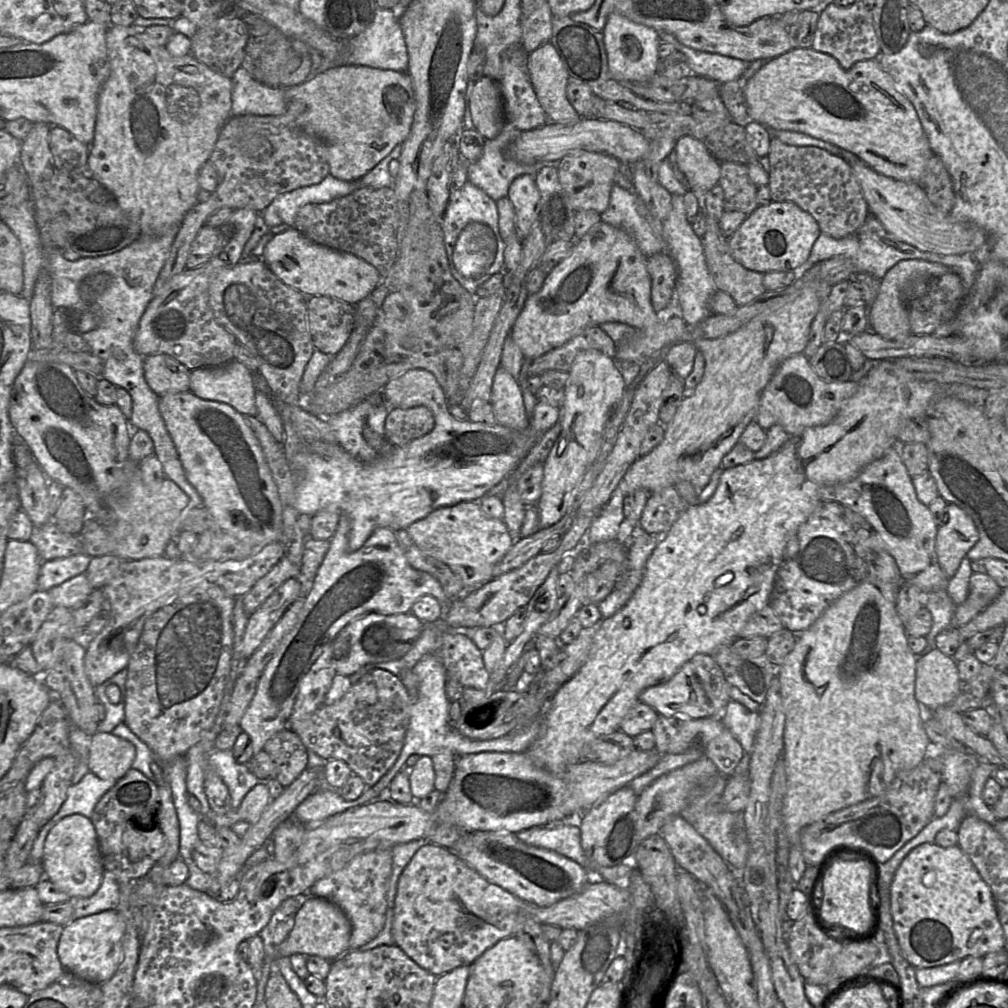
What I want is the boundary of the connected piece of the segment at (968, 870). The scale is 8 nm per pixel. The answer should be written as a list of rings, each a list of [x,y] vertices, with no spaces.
[[[922,843],[912,849],[902,860],[896,870],[890,886],[890,907],[893,919],[893,929],[897,936],[899,946],[906,960],[914,968],[930,968],[941,966],[955,961],[961,961],[966,957],[984,957],[988,953],[997,952],[1005,947],[1004,932],[998,919],[998,914],[992,892],[979,872],[958,845],[941,847],[936,843]]]

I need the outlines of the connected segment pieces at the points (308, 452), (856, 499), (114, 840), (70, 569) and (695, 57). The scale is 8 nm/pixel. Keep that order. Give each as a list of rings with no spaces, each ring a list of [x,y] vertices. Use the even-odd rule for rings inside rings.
[[[413,369],[404,374],[397,376],[395,379],[388,381],[381,390],[383,402],[386,403],[388,408],[395,409],[409,409],[417,406],[426,406],[430,409],[434,417],[434,428],[431,432],[425,436],[413,440],[404,446],[394,446],[393,449],[385,456],[378,457],[376,460],[370,463],[363,463],[350,455],[344,450],[338,443],[328,443],[324,441],[314,441],[310,443],[303,443],[302,448],[294,455],[291,460],[292,467],[301,475],[301,479],[297,482],[295,487],[294,507],[298,513],[306,514],[310,517],[323,510],[337,510],[340,513],[346,514],[351,521],[351,528],[348,537],[348,545],[351,551],[359,550],[371,536],[371,534],[380,527],[387,527],[393,531],[406,531],[407,527],[412,523],[425,518],[434,510],[453,506],[462,501],[478,501],[480,498],[490,491],[496,484],[498,484],[505,476],[512,472],[519,463],[527,456],[530,449],[536,444],[540,436],[546,432],[549,428],[555,425],[559,421],[560,410],[558,407],[545,404],[538,401],[535,405],[533,414],[529,419],[529,426],[526,430],[519,431],[514,430],[500,424],[487,425],[479,422],[472,422],[468,418],[463,420],[457,420],[448,411],[448,403],[444,391],[435,376],[423,369]]]
[[[898,446],[889,448],[854,479],[821,488],[820,500],[839,502],[868,521],[895,559],[902,583],[916,585],[926,594],[947,591],[949,578],[940,567],[935,550],[938,525],[929,507],[917,498],[912,477],[901,459]]]
[[[130,768],[115,785],[98,801],[90,820],[95,828],[104,871],[118,884],[134,884],[145,877],[162,856],[166,839],[158,826],[154,826],[156,809],[159,804],[158,785],[140,771]],[[144,814],[151,814],[151,827],[139,828],[136,821]],[[149,833],[142,839],[139,834]],[[128,848],[137,849],[136,861],[128,858]]]
[[[82,552],[69,557],[42,561],[36,589],[39,591],[48,591],[54,586],[85,573],[91,558]]]
[[[658,32],[660,41],[672,44],[676,51],[686,56],[691,75],[709,78],[719,84],[740,78],[749,67],[749,62],[716,53],[698,51],[683,45],[668,32]]]

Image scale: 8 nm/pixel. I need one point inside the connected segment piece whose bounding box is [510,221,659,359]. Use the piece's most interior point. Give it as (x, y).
(604, 279)

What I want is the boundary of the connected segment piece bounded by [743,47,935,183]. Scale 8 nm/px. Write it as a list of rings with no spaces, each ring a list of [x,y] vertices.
[[[795,48],[768,60],[745,84],[744,97],[751,120],[766,126],[770,131],[788,130],[807,134],[854,153],[873,170],[893,179],[920,183],[930,157],[935,154],[924,132],[918,114],[912,103],[895,87],[892,76],[875,59],[856,62],[851,68],[844,69],[831,55],[810,48]]]

